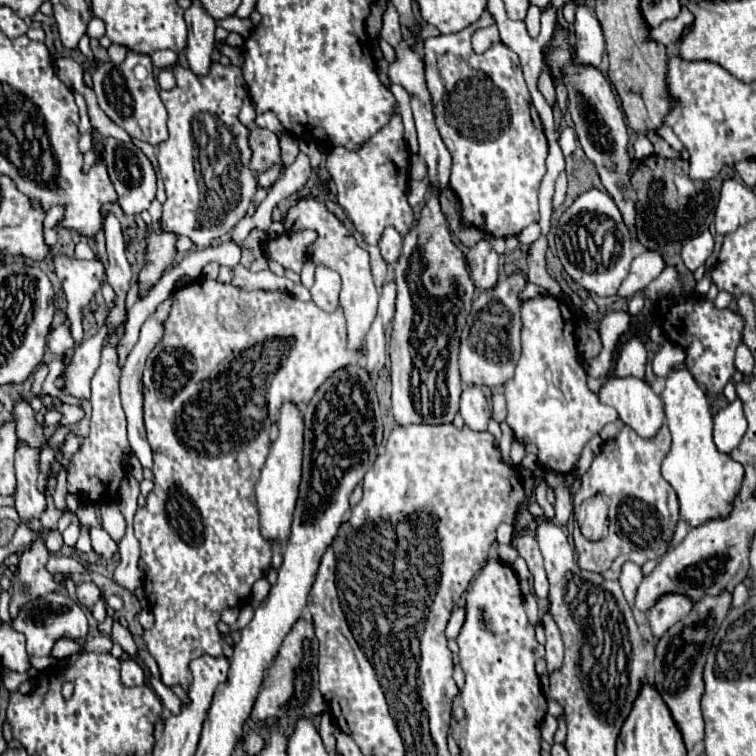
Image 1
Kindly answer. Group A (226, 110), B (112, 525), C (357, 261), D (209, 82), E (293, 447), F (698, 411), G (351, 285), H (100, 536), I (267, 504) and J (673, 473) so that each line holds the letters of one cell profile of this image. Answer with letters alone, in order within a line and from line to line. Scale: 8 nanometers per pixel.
A D
B
C G
E I
F J
H

